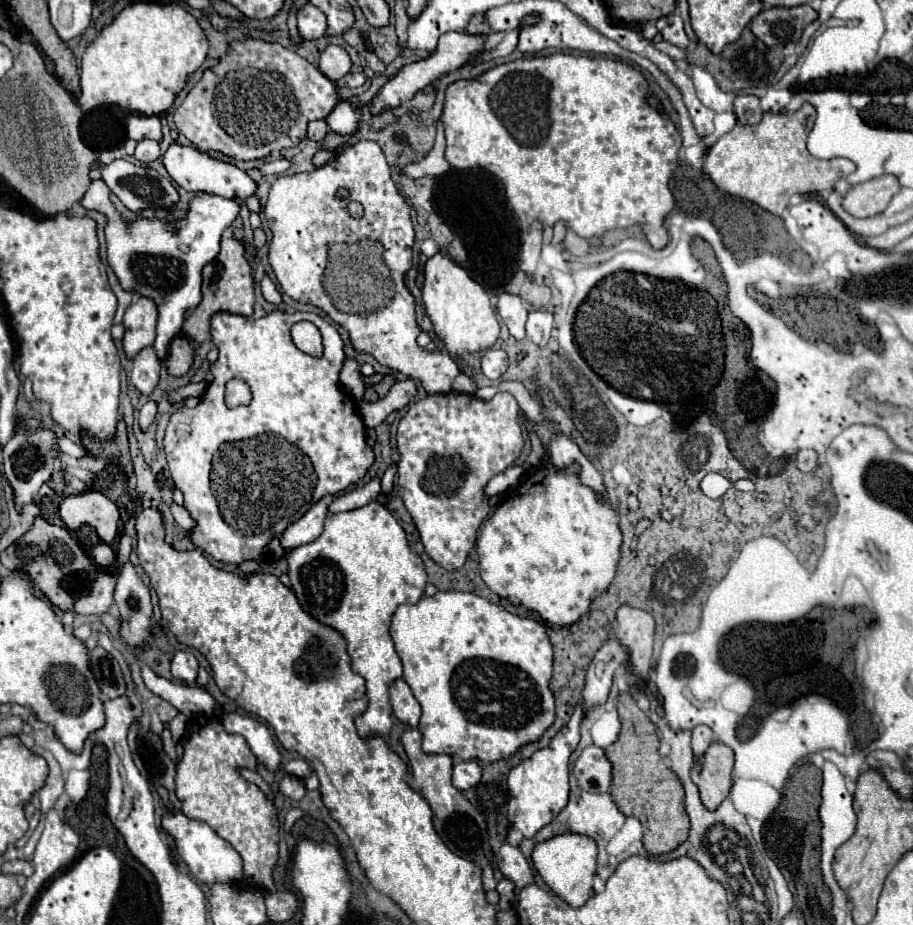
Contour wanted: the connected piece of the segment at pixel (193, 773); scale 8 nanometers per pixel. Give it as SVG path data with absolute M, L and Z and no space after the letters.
M199 716L199 718L193 718L193 720L189 722L189 726L187 726L187 736L185 736L185 740L183 740L183 748L185 748L185 752L183 752L183 756L181 756L181 762L177 764L177 778L175 778L175 792L177 792L179 800L181 800L181 810L183 810L189 818L207 822L221 838L225 838L227 842L231 842L231 846L233 846L233 848L241 854L241 858L243 858L245 882L247 882L249 886L253 886L253 888L265 888L267 892L275 892L277 886L275 886L275 882L273 882L273 868L277 866L277 860L279 860L279 846L277 846L277 844L279 844L279 820L277 820L277 808L275 808L273 802L259 790L259 786L255 786L253 782L247 782L247 780L239 774L239 768L257 768L257 758L255 758L255 754L251 752L251 748L247 746L245 738L239 736L239 734L227 734L227 730L223 730L223 724L221 724L221 720L219 720L217 716Z

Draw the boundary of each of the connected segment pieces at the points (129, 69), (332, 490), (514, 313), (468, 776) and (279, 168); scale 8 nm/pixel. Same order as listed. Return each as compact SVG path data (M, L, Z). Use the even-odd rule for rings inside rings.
M135 2L129 4L107 28L99 32L93 44L87 46L81 62L81 96L79 106L83 112L89 112L101 104L117 104L127 112L137 112L145 116L159 116L167 112L181 92L187 76L195 72L205 56L207 56L207 38L205 32L199 28L197 20L177 4L151 4L151 2Z
M273 310L259 320L215 312L211 316L211 340L219 348L219 358L211 364L213 382L197 408L189 410L181 406L173 412L163 442L171 482L183 492L185 508L197 522L189 532L193 544L219 562L241 564L245 560L257 560L261 548L273 536L281 536L291 522L299 520L323 496L335 496L361 480L373 464L373 450L365 442L365 426L357 412L357 402L341 388L339 372L345 362L343 340L327 320L311 312L289 314ZM301 320L309 320L321 330L321 358L309 356L293 344L289 328ZM233 378L249 384L253 396L249 404L235 408L225 404L225 384Z
M501 292L497 296L497 310L503 318L503 322L507 324L509 332L521 340L525 338L525 320L527 320L527 304L519 294L511 294L511 292Z
M457 760L453 766L453 786L457 790L467 790L481 780L481 766L477 760Z
M283 158L274 162L266 162L265 166L260 168L260 171L265 175L279 175L285 173L291 165L290 160Z

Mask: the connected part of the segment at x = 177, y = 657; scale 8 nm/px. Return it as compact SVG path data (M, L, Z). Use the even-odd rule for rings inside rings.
M179 650L173 654L173 660L171 660L173 678L193 684L197 678L197 668L199 668L199 664L197 664L197 658L191 650Z

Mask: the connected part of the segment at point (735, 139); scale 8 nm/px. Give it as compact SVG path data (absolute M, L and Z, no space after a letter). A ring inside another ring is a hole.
M803 104L797 112L789 114L767 112L765 120L757 126L737 124L709 148L703 170L723 192L751 200L775 216L781 216L793 194L833 190L837 180L847 178L855 170L855 164L847 158L819 160L809 154L805 142L813 126L809 124L813 114L815 108Z

